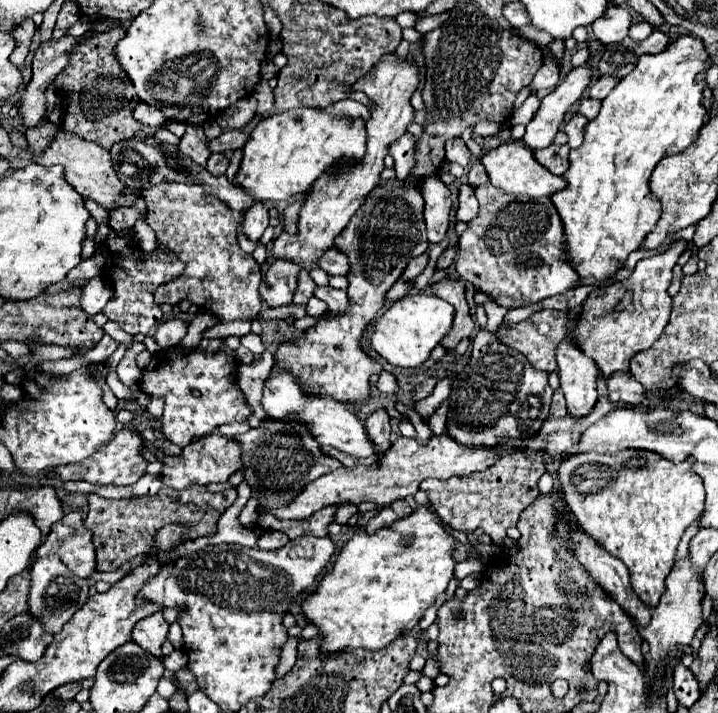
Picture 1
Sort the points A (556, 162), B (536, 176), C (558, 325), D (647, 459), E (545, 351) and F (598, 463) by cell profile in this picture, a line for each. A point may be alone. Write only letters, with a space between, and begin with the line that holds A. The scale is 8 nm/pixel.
A
B
C E
D F

